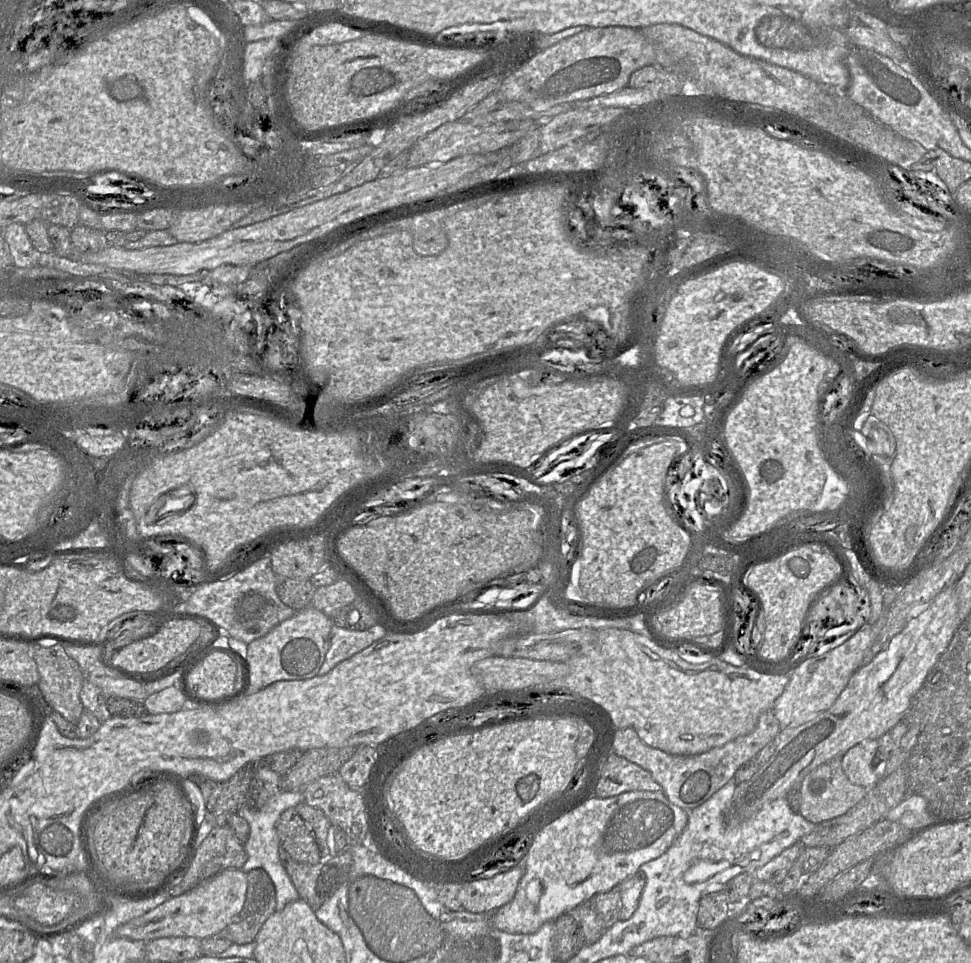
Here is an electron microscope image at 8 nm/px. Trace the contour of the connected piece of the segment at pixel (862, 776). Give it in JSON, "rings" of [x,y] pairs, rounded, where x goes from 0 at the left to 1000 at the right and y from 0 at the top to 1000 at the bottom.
{"rings":[[[892,767],[867,785],[867,799],[877,813],[893,819],[904,813],[908,796],[901,792],[903,779],[904,767]]]}

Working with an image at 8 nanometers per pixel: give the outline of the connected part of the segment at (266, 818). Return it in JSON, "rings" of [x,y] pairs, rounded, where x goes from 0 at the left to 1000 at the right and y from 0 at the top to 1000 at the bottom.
{"rings":[[[291,820],[289,821],[283,829],[279,830],[275,835],[273,835],[270,839],[262,839],[254,836],[254,829],[253,835],[250,836],[244,844],[246,844],[249,848],[253,850],[257,859],[257,865],[254,873],[251,875],[252,884],[254,886],[254,893],[250,900],[248,901],[250,906],[253,908],[262,902],[262,901],[269,901],[272,903],[276,912],[280,915],[283,928],[284,928],[284,946],[290,945],[297,938],[308,934],[308,928],[302,919],[298,909],[296,908],[294,901],[289,897],[287,891],[287,880],[288,880],[288,872],[285,865],[285,853],[287,852],[288,846],[297,839],[307,836],[308,834],[313,834],[313,826],[311,821],[298,821]]]}

